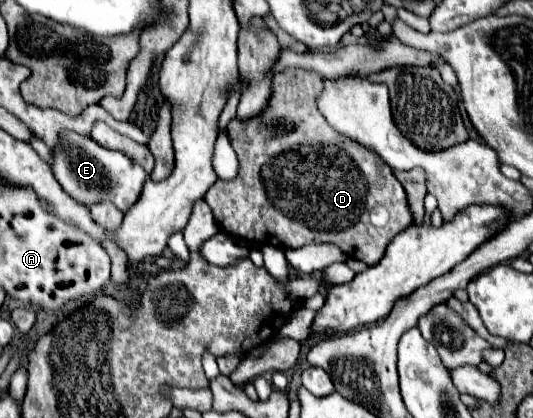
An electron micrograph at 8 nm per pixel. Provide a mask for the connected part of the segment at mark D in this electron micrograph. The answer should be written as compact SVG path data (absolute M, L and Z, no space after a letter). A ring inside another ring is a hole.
M284 71L274 77L268 105L250 119L234 117L228 123L228 139L234 147L242 171L230 183L217 179L204 201L214 213L220 231L242 237L250 243L296 249L308 243L334 243L348 257L364 261L368 267L384 257L386 245L406 225L412 223L412 209L406 191L392 175L390 167L372 149L334 131L316 107L316 95L322 91L322 77L314 71ZM370 215L388 215L384 225L376 225Z

